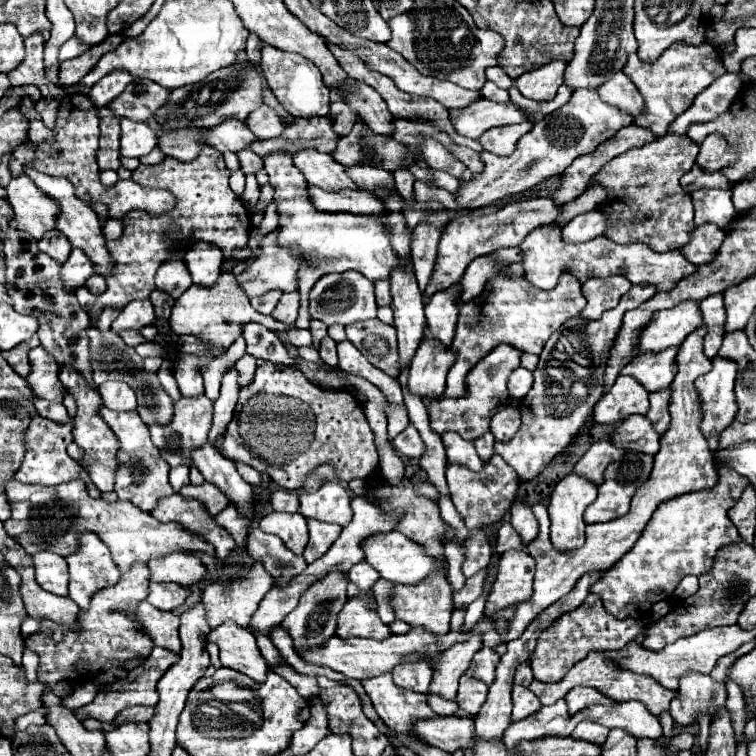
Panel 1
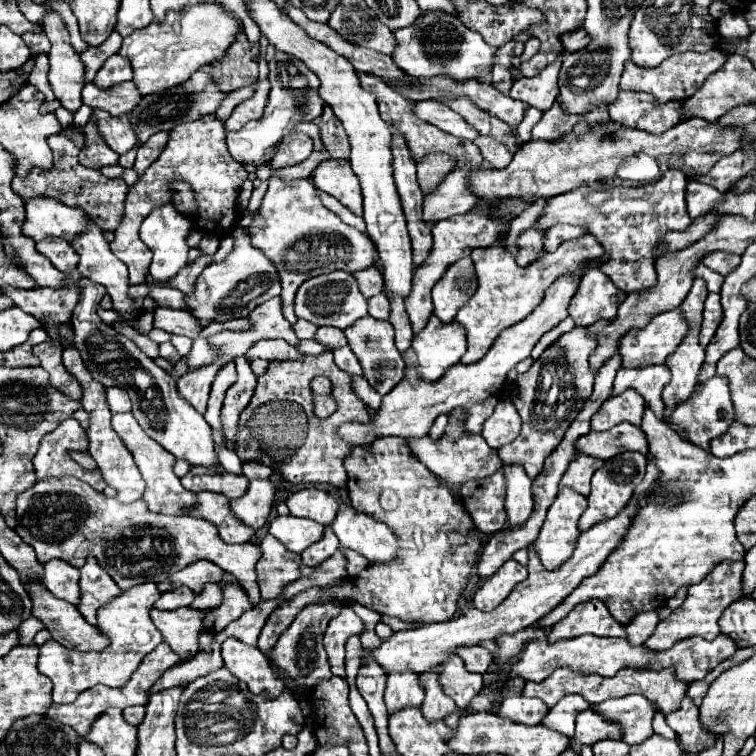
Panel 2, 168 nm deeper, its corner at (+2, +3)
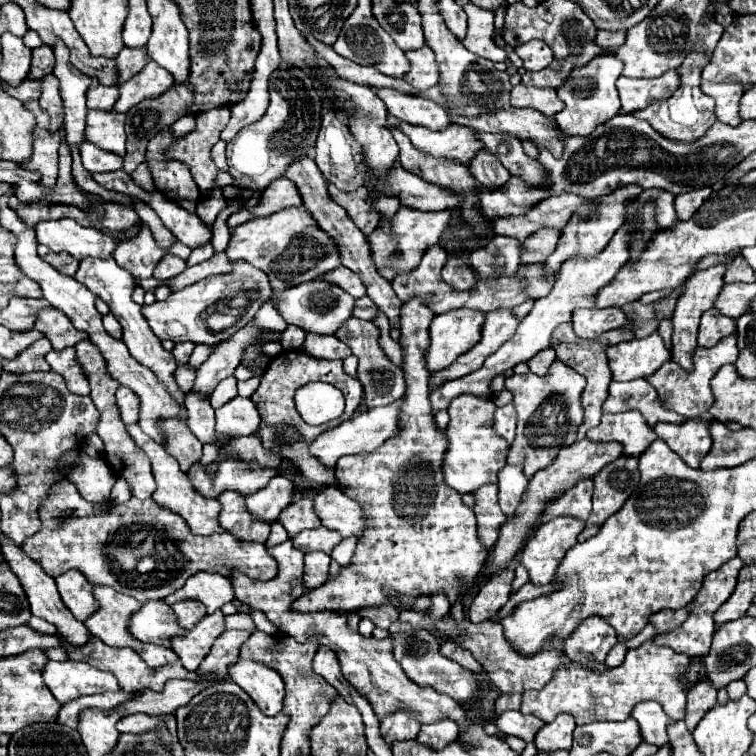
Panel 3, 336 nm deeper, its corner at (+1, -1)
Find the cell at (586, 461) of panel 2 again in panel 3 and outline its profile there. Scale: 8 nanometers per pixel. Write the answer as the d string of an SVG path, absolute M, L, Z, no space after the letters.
M583 479L573 489L565 491L557 501L549 503L545 513L541 515L541 523L547 523L555 517L575 517L581 521L587 521L591 513L591 493L593 493L593 481Z

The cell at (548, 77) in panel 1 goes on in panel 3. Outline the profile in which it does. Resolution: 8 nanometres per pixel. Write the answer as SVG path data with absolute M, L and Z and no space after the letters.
M523 83L513 87L513 91L511 91L511 105L513 107L531 107L531 109L541 111L547 117L553 117L553 115L557 115L563 109L563 103L557 97L555 89L527 87Z

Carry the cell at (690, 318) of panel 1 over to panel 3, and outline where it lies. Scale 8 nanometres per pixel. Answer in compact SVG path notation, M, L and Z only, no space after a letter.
M653 333L647 339L607 347L607 359L613 381L633 381L653 375L665 361L671 359L671 351L663 345L659 333Z

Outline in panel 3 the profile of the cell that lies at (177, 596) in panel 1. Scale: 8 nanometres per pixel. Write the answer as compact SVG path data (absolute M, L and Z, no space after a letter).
M179 601L171 607L179 619L179 625L187 631L191 631L207 613L205 613L205 607L197 601Z

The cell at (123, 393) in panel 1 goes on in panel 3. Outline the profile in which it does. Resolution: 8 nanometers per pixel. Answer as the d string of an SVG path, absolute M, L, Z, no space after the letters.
M119 387L117 389L117 405L119 405L123 423L137 423L139 403L137 403L137 395L133 395L133 391L129 391L127 387Z

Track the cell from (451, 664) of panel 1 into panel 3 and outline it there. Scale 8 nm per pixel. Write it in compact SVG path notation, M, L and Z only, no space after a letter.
M449 719L423 725L417 737L417 741L421 741L425 747L433 747L435 751L439 751L439 747L447 747L453 743L453 739L457 739L457 723Z

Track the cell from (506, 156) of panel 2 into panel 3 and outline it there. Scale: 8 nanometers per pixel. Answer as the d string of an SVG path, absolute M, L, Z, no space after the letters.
M481 151L469 165L469 171L477 179L479 187L503 187L511 177L511 173L501 165L501 161L489 151Z

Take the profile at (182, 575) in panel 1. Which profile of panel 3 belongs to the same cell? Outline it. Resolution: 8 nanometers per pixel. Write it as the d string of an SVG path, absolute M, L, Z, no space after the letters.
M197 573L193 575L181 591L175 591L165 599L167 605L173 605L183 599L195 599L201 601L207 607L207 613L211 615L213 611L221 609L225 603L233 601L233 587L227 577L221 573Z

